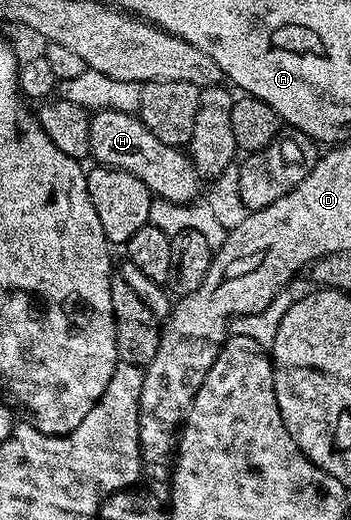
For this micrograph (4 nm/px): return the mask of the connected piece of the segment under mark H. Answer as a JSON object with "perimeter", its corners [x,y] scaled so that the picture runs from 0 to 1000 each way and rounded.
{"perimeter":[[[279,212],[256,225],[254,237],[259,238],[254,294],[274,317],[359,327],[396,338],[396,346],[407,346],[407,354],[419,354],[427,373],[470,381],[479,388],[547,388],[564,379],[561,363],[578,356],[578,350],[561,325],[550,321],[550,306],[524,287],[487,277],[464,277],[464,269],[453,269],[453,262],[442,262],[442,254],[430,254],[430,246],[407,240],[390,219],[365,219],[348,212]]]}

